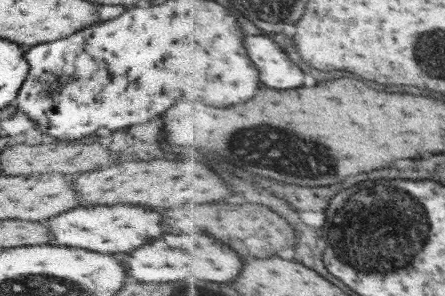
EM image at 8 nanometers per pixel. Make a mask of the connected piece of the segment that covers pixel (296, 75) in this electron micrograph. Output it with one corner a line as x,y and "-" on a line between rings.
248,36
248,52
260,68
260,78
270,88
298,88
304,84
304,72
282,52
282,48
266,36

